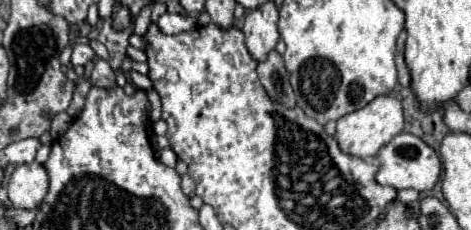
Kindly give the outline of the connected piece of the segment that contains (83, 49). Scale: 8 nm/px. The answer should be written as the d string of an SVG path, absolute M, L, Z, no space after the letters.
M75 43L73 45L73 57L71 63L73 65L85 65L87 61L91 61L95 55L95 51L89 47L89 43Z

